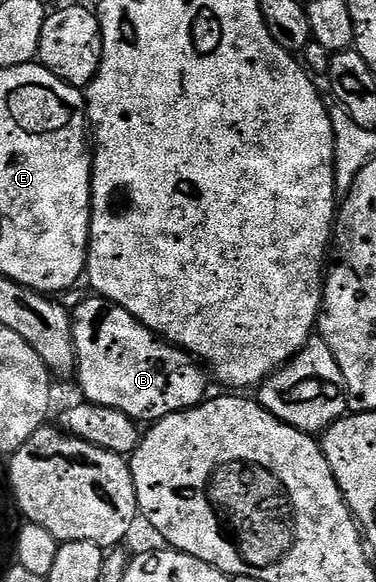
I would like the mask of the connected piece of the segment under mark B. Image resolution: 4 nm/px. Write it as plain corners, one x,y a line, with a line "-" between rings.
99,296
91,297
85,297
71,311
76,349
74,378
80,381
80,390
84,393
81,395
87,401
126,412
126,416
140,424
157,422
159,418
189,410
205,401
210,378
203,365
159,338
126,312
126,308

